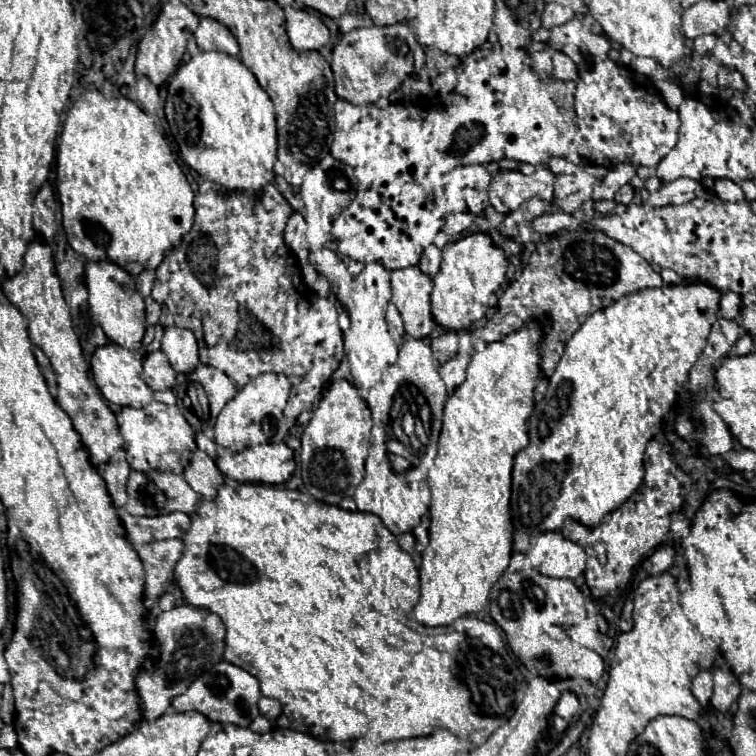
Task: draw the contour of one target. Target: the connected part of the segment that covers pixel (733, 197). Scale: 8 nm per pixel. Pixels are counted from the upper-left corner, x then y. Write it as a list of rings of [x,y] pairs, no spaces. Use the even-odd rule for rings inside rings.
[[[715,179],[713,191],[723,201],[741,201],[743,199],[741,187],[737,183],[733,183],[731,179]]]

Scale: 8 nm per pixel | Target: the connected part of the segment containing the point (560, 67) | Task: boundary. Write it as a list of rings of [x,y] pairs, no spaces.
[[[559,51],[553,53],[553,77],[559,81],[577,81],[575,65],[571,63],[569,57],[565,57]]]

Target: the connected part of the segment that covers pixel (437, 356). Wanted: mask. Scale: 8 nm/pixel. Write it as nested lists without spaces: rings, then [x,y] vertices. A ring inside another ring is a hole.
[[[445,331],[443,335],[431,339],[431,353],[433,353],[433,361],[437,365],[445,363],[447,359],[451,359],[457,353],[457,345],[459,345],[459,335],[457,331]]]

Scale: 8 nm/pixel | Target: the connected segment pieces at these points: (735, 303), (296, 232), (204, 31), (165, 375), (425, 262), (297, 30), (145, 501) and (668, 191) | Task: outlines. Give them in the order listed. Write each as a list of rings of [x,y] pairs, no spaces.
[[[725,291],[719,305],[721,305],[721,315],[723,315],[725,319],[737,319],[737,315],[739,315],[739,311],[741,311],[741,299],[739,299],[737,293]]]
[[[297,211],[291,213],[291,217],[287,219],[287,225],[285,225],[285,231],[283,231],[283,239],[287,241],[287,245],[291,245],[291,249],[299,257],[299,261],[305,265],[309,247],[305,241],[305,219],[301,213],[297,213]]]
[[[199,19],[199,27],[195,29],[197,47],[203,51],[223,51],[231,57],[237,55],[237,41],[229,33],[225,25],[215,19]]]
[[[151,351],[145,357],[141,377],[149,389],[153,389],[153,391],[169,389],[169,385],[173,383],[173,375],[175,375],[175,371],[169,367],[169,363],[161,351]]]
[[[429,245],[419,261],[419,269],[423,269],[423,273],[427,273],[427,275],[433,275],[433,273],[437,273],[439,263],[441,263],[441,251],[437,247]]]
[[[285,9],[285,29],[297,51],[311,51],[329,45],[329,29],[319,13],[303,9]]]
[[[131,471],[127,479],[127,493],[129,493],[129,499],[123,505],[123,509],[129,515],[159,515],[169,511],[183,511],[189,517],[193,517],[199,503],[199,497],[191,491],[191,487],[183,477],[173,473],[163,473],[163,471],[155,471],[155,473]]]
[[[651,177],[647,183],[649,189],[649,205],[653,207],[663,207],[663,205],[681,205],[687,203],[695,197],[705,197],[707,191],[703,189],[703,185],[695,179],[689,177],[681,177],[675,179],[671,183],[661,183],[659,179]]]

